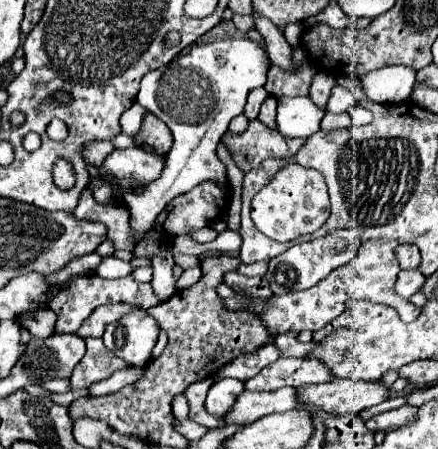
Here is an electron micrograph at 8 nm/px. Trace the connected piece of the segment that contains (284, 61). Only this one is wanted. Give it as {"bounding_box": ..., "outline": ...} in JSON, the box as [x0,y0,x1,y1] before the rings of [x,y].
{"bounding_box":[255,17,297,69],"outline":[[[255,17],[255,27],[257,31],[263,35],[265,43],[267,43],[267,53],[269,53],[269,59],[273,65],[279,65],[281,69],[291,69],[291,67],[297,67],[293,61],[291,61],[291,53],[293,53],[293,47],[287,45],[285,37],[281,31],[277,31],[277,27],[273,27],[273,23],[265,17]]]}

